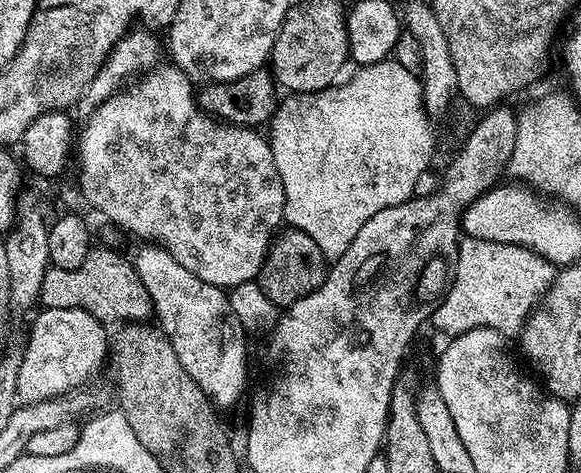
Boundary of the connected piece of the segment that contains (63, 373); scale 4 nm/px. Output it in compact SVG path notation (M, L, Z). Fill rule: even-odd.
M44 308L28 332L28 345L22 348L18 366L16 395L23 403L33 404L46 398L64 396L85 387L100 367L105 367L110 352L110 336L94 314L77 308Z

